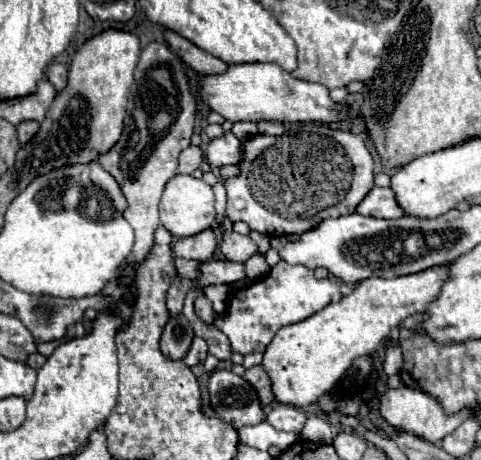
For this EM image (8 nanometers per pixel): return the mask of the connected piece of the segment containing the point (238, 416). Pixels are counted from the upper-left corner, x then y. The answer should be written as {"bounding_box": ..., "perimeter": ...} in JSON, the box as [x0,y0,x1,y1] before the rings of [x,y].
{"bounding_box":[208,370,266,430],"perimeter":[[[214,370],[208,380],[208,392],[216,416],[232,424],[236,430],[266,418],[256,390],[230,370]]]}

